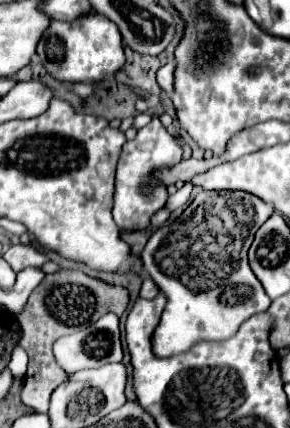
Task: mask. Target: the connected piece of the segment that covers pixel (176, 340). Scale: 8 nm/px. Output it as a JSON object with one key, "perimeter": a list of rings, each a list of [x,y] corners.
{"perimeter":[[[201,192],[193,202],[183,210],[183,214],[169,224],[151,234],[147,248],[141,252],[143,268],[149,272],[157,288],[165,294],[167,306],[163,310],[161,322],[153,336],[153,350],[159,356],[171,356],[177,352],[189,350],[197,340],[227,340],[239,326],[253,314],[265,312],[271,304],[261,282],[249,268],[247,250],[253,242],[257,228],[267,222],[273,214],[273,208],[263,200],[257,200],[245,192]]]}

